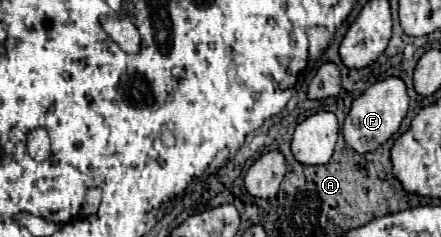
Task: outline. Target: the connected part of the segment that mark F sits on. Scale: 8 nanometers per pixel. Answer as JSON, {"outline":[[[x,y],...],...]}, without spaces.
{"outline":[[[388,77],[384,81],[370,85],[360,97],[352,101],[350,113],[342,127],[342,135],[348,147],[352,147],[354,151],[358,153],[374,151],[400,129],[400,123],[406,117],[406,111],[408,111],[408,93],[406,93],[404,81],[400,77]]]}

